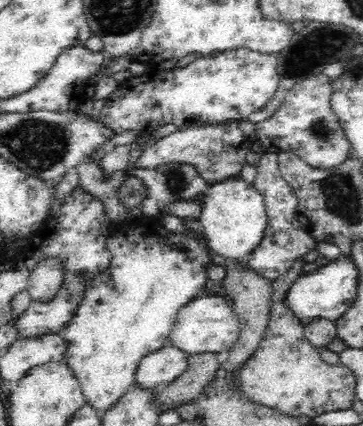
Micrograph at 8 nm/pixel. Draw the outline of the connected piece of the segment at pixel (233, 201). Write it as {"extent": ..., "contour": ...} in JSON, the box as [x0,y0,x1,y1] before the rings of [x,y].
{"extent":[198,175,268,262],"contour":[[[239,175],[235,179],[211,184],[210,190],[204,194],[203,209],[198,221],[211,252],[234,262],[250,258],[262,243],[268,228],[264,199],[253,184],[246,183]]]}

